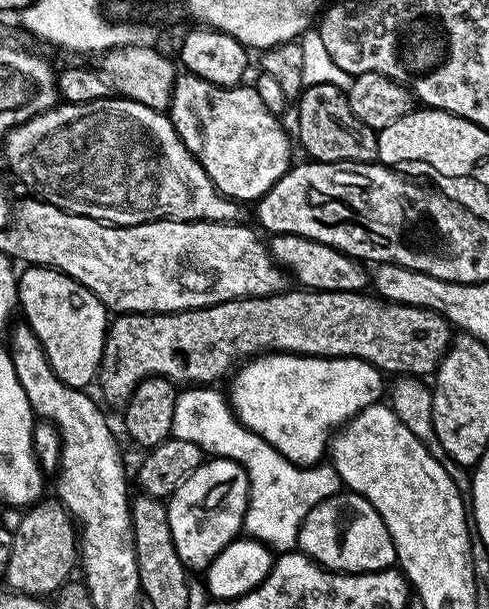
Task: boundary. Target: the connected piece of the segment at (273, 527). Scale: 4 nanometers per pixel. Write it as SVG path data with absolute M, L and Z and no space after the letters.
M184 388L177 393L172 434L198 444L209 455L234 460L248 473L248 511L243 533L273 551L291 551L297 545L300 526L308 513L322 500L341 493L340 477L331 464L295 466L262 436L243 426L229 399L225 395L223 398L216 388Z

